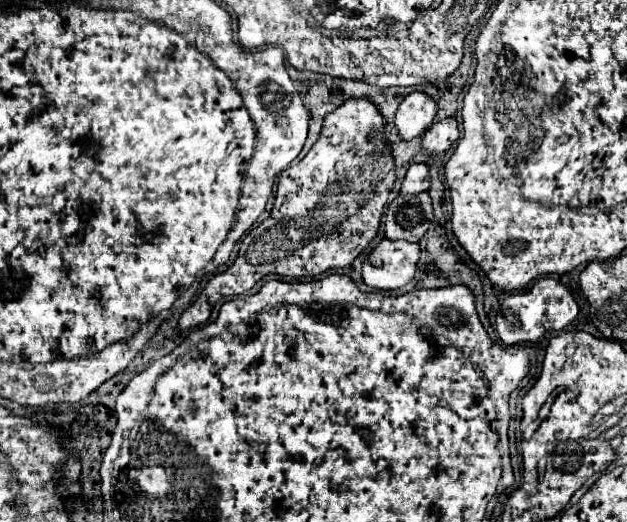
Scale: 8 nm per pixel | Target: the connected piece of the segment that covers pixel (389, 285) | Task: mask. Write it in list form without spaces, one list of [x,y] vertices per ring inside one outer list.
[[[379,241],[363,261],[361,277],[367,287],[395,291],[407,285],[417,269],[419,245],[407,241]]]

